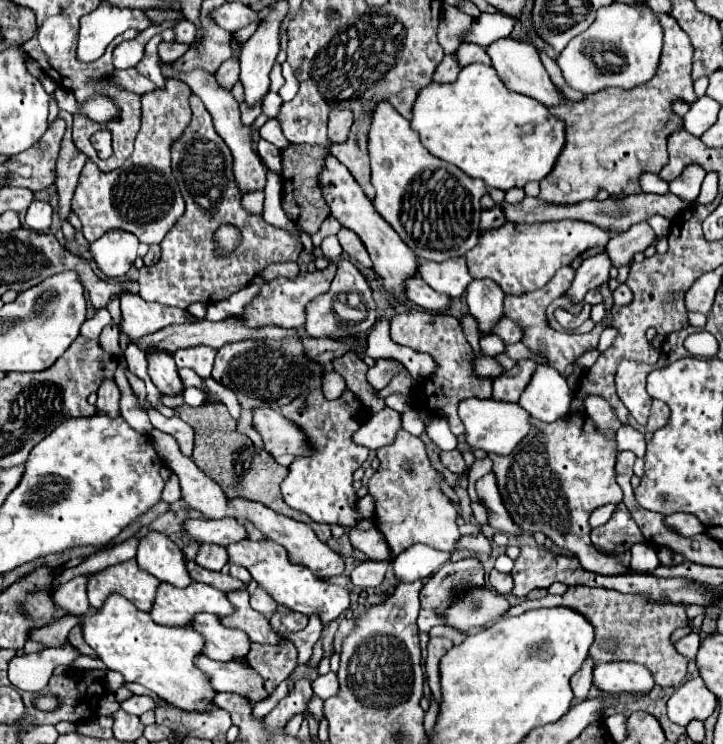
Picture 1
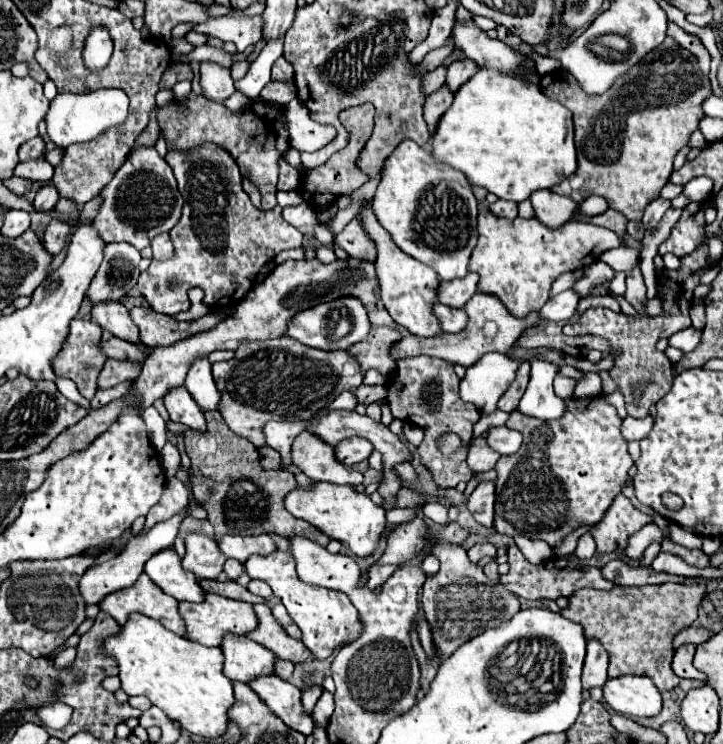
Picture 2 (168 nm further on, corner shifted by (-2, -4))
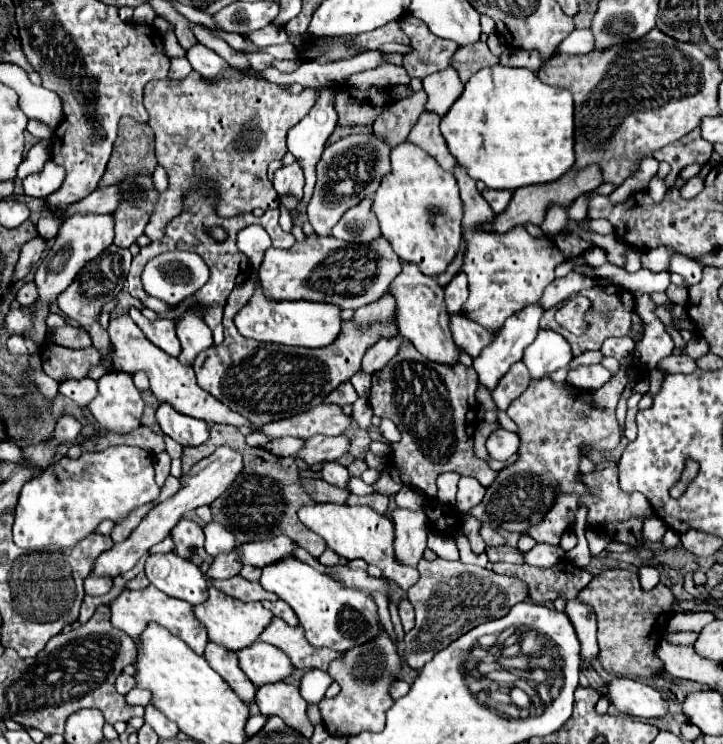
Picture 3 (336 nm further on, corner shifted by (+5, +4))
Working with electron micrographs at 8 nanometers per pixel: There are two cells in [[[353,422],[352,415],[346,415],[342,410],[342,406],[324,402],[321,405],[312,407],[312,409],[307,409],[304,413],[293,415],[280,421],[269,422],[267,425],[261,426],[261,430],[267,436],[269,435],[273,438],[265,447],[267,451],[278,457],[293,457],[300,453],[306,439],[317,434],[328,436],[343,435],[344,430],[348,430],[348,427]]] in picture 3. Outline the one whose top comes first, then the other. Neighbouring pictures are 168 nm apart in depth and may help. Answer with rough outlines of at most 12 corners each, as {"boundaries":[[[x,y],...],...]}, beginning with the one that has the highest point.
{"boundaries":[[[324,402],[269,422],[272,438],[343,435],[353,422],[342,406]],[[296,437],[273,438],[267,451],[278,457],[300,453],[305,440]]]}

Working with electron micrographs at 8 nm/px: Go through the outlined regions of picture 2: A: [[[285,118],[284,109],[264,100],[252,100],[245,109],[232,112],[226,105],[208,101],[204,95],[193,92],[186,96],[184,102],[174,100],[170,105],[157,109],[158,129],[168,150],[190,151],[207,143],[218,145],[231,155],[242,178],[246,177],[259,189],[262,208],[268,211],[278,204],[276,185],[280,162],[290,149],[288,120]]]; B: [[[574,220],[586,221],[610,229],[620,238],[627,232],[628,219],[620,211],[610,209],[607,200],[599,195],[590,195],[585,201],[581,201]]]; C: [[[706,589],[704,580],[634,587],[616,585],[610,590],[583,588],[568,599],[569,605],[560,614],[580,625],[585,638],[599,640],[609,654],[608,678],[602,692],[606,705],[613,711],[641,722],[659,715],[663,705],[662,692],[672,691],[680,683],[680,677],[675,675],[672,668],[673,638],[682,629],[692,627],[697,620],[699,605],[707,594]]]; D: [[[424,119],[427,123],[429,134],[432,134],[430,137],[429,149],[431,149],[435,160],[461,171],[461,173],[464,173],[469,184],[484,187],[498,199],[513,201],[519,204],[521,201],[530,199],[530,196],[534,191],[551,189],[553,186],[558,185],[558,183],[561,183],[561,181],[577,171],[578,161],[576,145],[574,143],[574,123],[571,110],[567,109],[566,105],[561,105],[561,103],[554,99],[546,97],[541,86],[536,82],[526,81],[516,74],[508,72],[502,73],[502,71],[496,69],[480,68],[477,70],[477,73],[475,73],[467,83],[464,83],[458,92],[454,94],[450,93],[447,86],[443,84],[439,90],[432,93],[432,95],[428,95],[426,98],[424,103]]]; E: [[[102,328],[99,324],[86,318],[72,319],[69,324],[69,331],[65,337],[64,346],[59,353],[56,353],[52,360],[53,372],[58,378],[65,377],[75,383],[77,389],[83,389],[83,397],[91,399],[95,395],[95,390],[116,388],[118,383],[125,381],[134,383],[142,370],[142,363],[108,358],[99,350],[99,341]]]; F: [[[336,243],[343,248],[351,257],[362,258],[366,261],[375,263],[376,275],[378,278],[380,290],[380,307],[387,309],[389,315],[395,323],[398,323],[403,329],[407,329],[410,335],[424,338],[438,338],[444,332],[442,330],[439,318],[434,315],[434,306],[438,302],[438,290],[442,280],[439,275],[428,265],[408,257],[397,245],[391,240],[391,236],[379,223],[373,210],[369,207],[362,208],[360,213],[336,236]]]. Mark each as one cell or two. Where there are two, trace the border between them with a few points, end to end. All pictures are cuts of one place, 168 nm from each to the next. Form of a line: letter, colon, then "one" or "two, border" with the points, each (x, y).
A: one
B: two, border (609, 209), (592, 216), (577, 213)
C: two, border (608, 678), (622, 675), (644, 675), (661, 692)
D: two, border (454, 94), (450, 104), (436, 124), (433, 133)
E: two, border (107, 357), (97, 377), (98, 387)
F: two, border (358, 215), (361, 226), (374, 242), (377, 253), (374, 262)

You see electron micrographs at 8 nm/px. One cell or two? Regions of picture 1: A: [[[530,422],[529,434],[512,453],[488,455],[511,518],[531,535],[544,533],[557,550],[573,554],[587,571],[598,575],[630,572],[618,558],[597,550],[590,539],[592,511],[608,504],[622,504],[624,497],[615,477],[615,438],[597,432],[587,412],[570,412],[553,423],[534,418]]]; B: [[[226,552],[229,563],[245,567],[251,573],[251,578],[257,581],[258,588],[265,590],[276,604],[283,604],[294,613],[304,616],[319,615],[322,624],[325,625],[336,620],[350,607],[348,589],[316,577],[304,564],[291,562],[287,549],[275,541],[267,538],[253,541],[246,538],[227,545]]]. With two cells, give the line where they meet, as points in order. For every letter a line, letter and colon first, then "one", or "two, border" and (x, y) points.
A: one
B: one

